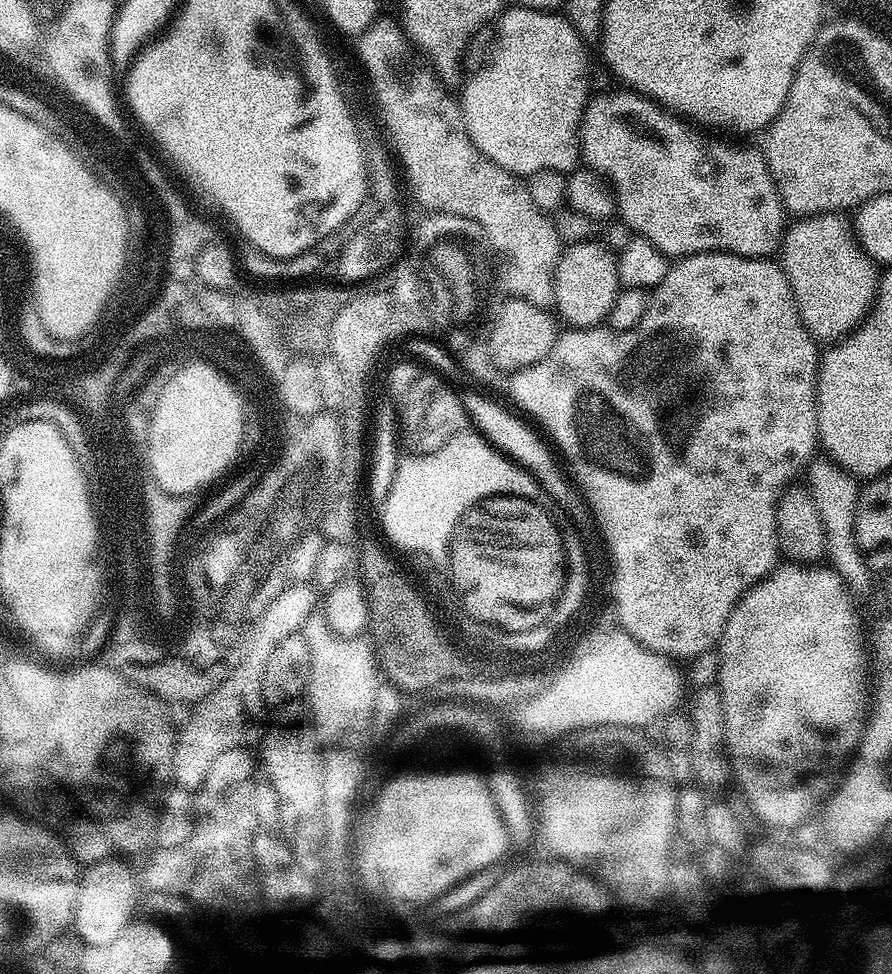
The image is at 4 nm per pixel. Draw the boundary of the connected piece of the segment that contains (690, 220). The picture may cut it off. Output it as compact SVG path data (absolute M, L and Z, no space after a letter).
M609 90L593 95L585 106L584 117L580 123L580 155L587 167L603 176L612 185L612 190L616 194L618 216L624 221L625 226L631 228L635 235L646 237L651 244L658 246L658 250L662 250L669 258L693 256L699 252L729 252L735 256L771 257L779 249L781 240L784 239L786 213L784 203L780 201L780 195L774 186L774 178L770 174L763 151L759 147L747 148L744 144L727 144L724 140L715 140L712 137L715 135L697 130L689 121L668 111L655 100L648 99L647 96L631 90L616 91Z

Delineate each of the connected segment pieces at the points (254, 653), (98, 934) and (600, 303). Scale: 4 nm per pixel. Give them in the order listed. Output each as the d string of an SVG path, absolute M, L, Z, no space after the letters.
M308 582L289 583L270 602L266 614L256 627L256 637L248 645L246 658L206 698L196 701L188 721L179 725L176 733L176 745L174 746L174 766L172 767L172 779L175 787L184 788L187 792L195 793L206 782L206 774L214 767L214 762L226 750L235 748L251 749L252 744L259 745L266 732L264 724L264 691L262 690L262 678L266 678L266 666L270 663L270 657L274 649L282 643L290 634L301 631L304 623L317 611L316 592L313 585Z
M120 858L87 865L80 878L74 931L90 946L111 946L137 915L136 876L122 861L116 859Z
M600 242L565 247L560 253L554 278L555 311L559 319L572 328L595 328L607 321L610 306L614 306L614 298L621 287L616 256L611 248Z

